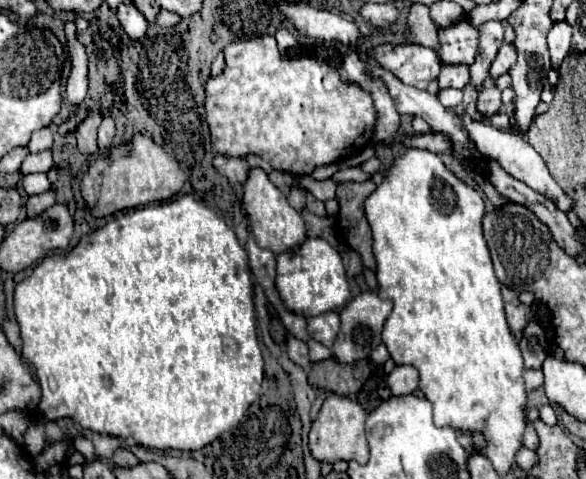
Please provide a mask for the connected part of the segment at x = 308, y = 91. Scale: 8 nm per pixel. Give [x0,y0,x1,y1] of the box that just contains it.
[206,35,376,175]

